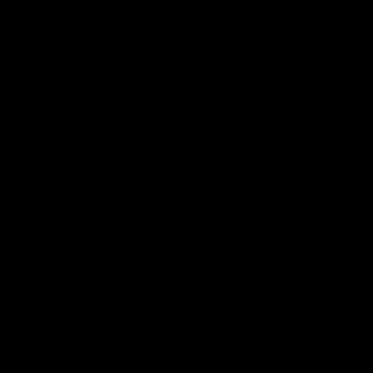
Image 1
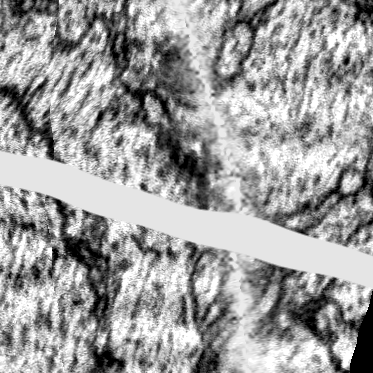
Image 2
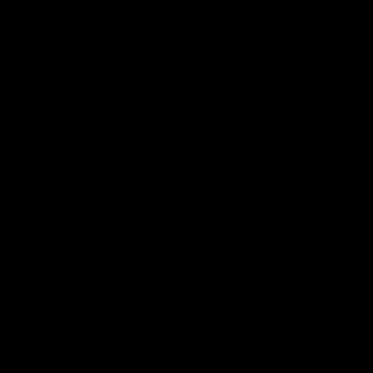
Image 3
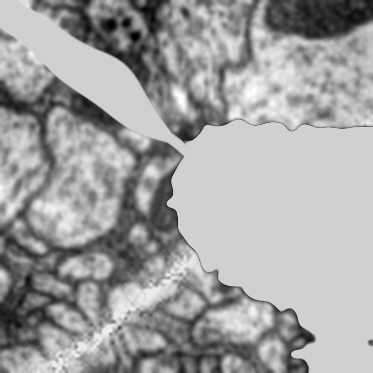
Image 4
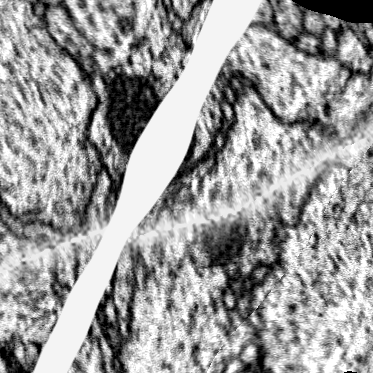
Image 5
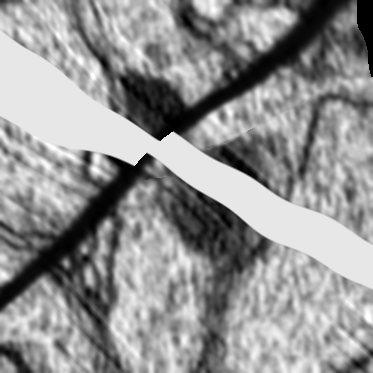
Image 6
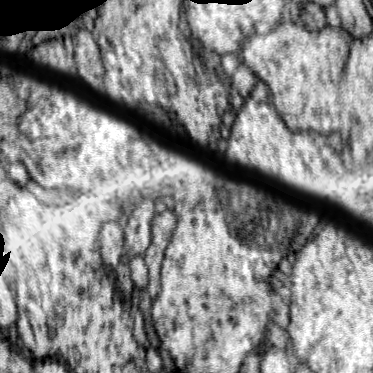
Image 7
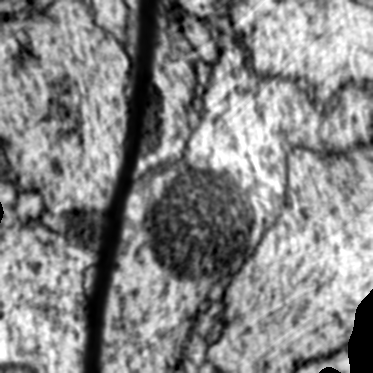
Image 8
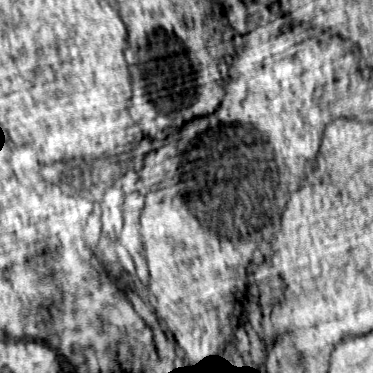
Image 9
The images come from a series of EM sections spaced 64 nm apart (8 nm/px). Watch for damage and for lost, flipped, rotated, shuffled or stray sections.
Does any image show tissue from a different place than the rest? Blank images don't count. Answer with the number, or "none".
4

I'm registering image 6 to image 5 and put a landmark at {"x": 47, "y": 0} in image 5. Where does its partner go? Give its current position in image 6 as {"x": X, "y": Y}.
{"x": 83, "y": 1}

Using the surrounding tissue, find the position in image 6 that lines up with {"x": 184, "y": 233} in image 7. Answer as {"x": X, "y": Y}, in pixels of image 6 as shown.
{"x": 129, "y": 237}

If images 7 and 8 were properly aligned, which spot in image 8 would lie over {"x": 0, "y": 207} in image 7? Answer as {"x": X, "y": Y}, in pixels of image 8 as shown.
{"x": 2, "y": 237}

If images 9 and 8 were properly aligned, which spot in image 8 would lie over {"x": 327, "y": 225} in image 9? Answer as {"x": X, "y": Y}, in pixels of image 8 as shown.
{"x": 298, "y": 269}

